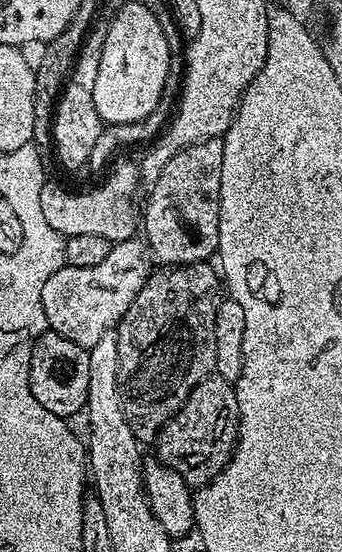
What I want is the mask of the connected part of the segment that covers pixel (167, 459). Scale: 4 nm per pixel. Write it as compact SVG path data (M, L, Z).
M207 376L186 398L186 402L160 429L154 441L160 463L174 469L193 489L209 484L228 465L240 434L240 411L233 381Z

